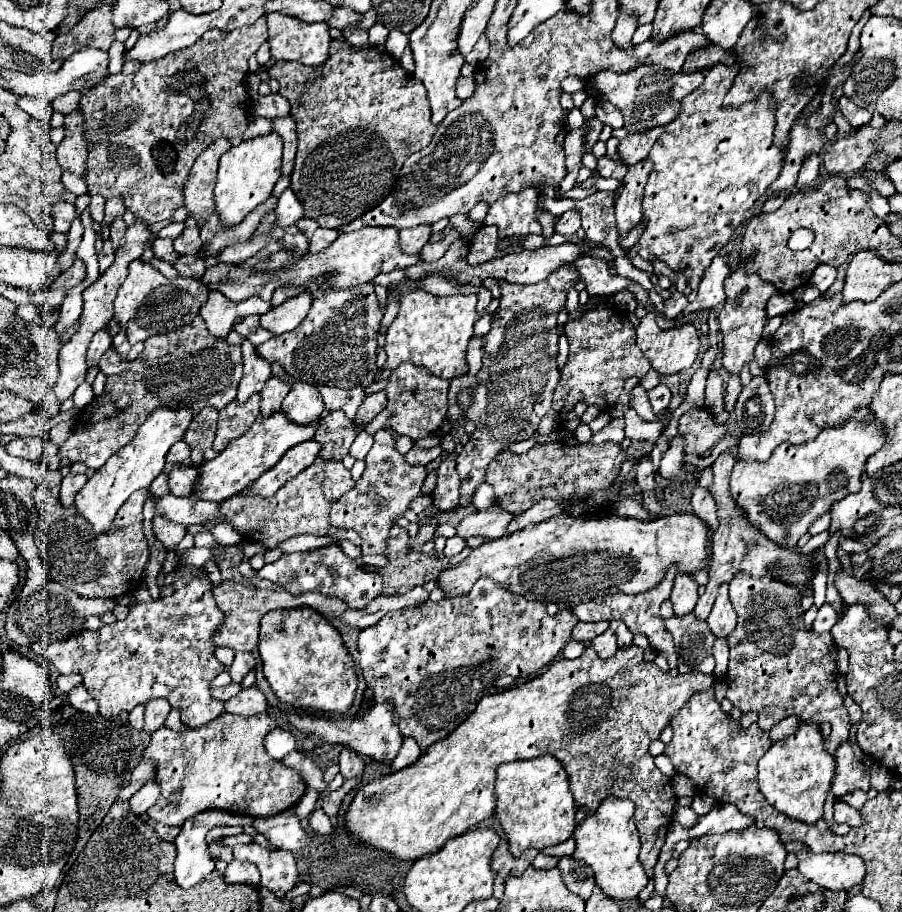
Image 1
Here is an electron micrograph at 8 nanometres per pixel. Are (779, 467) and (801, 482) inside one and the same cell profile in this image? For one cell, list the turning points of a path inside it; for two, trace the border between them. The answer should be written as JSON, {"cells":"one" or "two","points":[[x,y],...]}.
{"cells":"one","points":[[790,474]]}

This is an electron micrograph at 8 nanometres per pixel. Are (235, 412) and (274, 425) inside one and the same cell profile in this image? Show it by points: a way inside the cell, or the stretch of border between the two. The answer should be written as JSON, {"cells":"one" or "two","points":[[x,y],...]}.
{"cells":"two","points":[[219,452],[224,451],[232,439],[243,435],[261,414]]}

